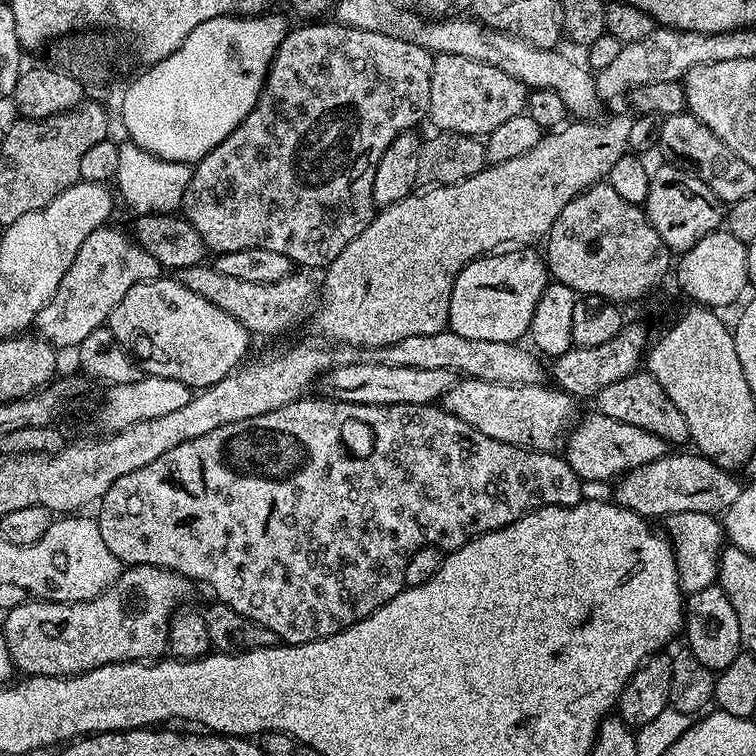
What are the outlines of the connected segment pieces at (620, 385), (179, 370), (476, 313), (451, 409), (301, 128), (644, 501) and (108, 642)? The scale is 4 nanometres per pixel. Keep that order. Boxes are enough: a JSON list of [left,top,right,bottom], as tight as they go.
[[594,370,690,446],[106,278,250,390],[448,250,549,342],[442,378,577,452],[182,22,433,268],[614,454,742,518],[2,564,190,676]]

